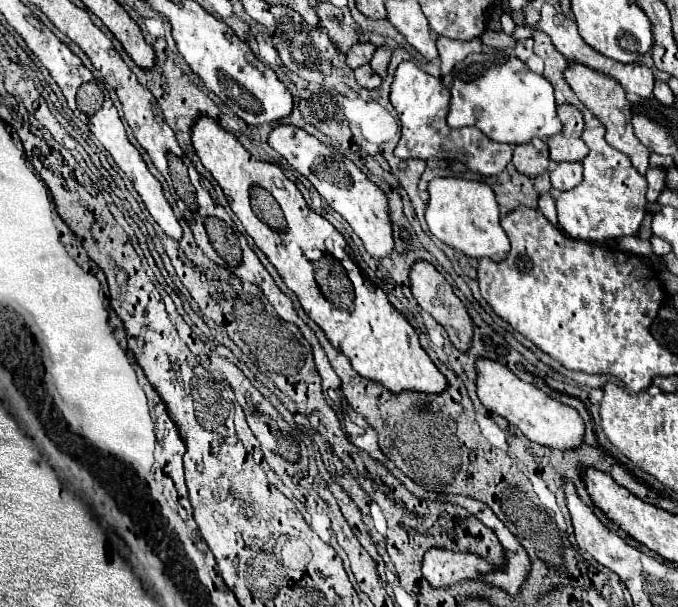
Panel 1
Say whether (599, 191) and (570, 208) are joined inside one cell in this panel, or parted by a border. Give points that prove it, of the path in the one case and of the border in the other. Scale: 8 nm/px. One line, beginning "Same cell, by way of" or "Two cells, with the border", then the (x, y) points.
Same cell, by way of (584, 200)

